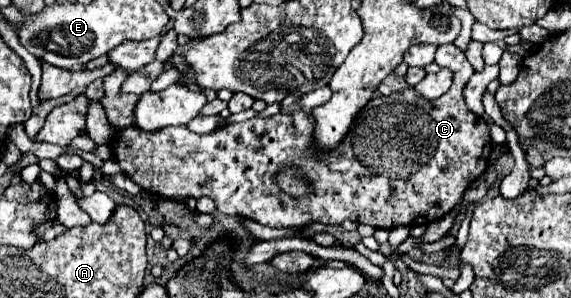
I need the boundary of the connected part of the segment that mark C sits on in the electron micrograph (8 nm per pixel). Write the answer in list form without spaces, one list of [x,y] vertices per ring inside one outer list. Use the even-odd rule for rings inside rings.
[[[439,45],[435,59],[437,65],[455,71],[455,81],[443,97],[429,101],[417,95],[415,89],[397,91],[389,97],[373,97],[355,115],[355,121],[343,141],[329,151],[315,149],[313,115],[293,111],[277,113],[267,119],[253,117],[243,123],[227,123],[207,135],[197,135],[183,125],[161,129],[159,133],[143,133],[137,127],[129,127],[113,135],[113,157],[121,165],[123,173],[139,183],[147,193],[175,201],[185,201],[189,197],[211,197],[221,213],[241,215],[269,227],[303,227],[309,221],[339,225],[345,219],[365,223],[375,229],[391,229],[399,225],[413,227],[423,225],[423,221],[431,223],[459,205],[465,189],[485,173],[493,147],[485,119],[471,113],[463,99],[463,87],[475,73],[465,53],[455,45]],[[285,167],[293,167],[297,169],[297,175],[307,177],[311,193],[301,197],[285,193],[277,185],[277,175]]]

